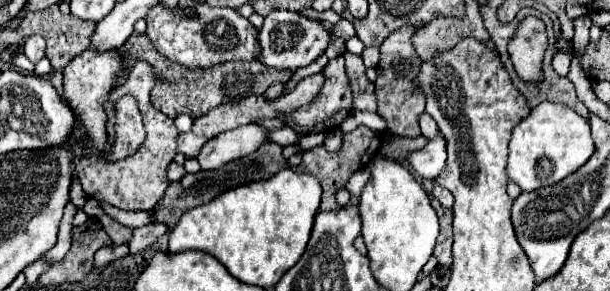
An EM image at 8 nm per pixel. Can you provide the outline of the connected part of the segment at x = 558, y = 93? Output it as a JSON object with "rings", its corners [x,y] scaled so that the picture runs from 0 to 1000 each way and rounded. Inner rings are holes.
{"rings":[[[900,155],[897,182],[893,182],[893,210],[890,210],[890,278],[887,278],[884,292],[877,292],[877,285],[874,285],[874,292],[857,285],[857,278],[848,265],[844,237],[838,237],[838,244],[831,244],[831,251],[834,251],[838,278],[841,278],[841,292],[848,299],[851,320],[857,320],[857,326],[864,333],[864,354],[867,354],[870,368],[884,361],[884,354],[893,347],[893,340],[900,340],[900,347],[926,354],[930,368],[943,375],[949,395],[966,402],[962,368],[959,368],[959,361],[946,340],[946,326],[943,326],[939,285],[936,285],[930,265],[916,265],[916,258],[910,251],[910,237],[903,230],[907,189],[910,189],[910,168],[907,168],[907,155]]]}

